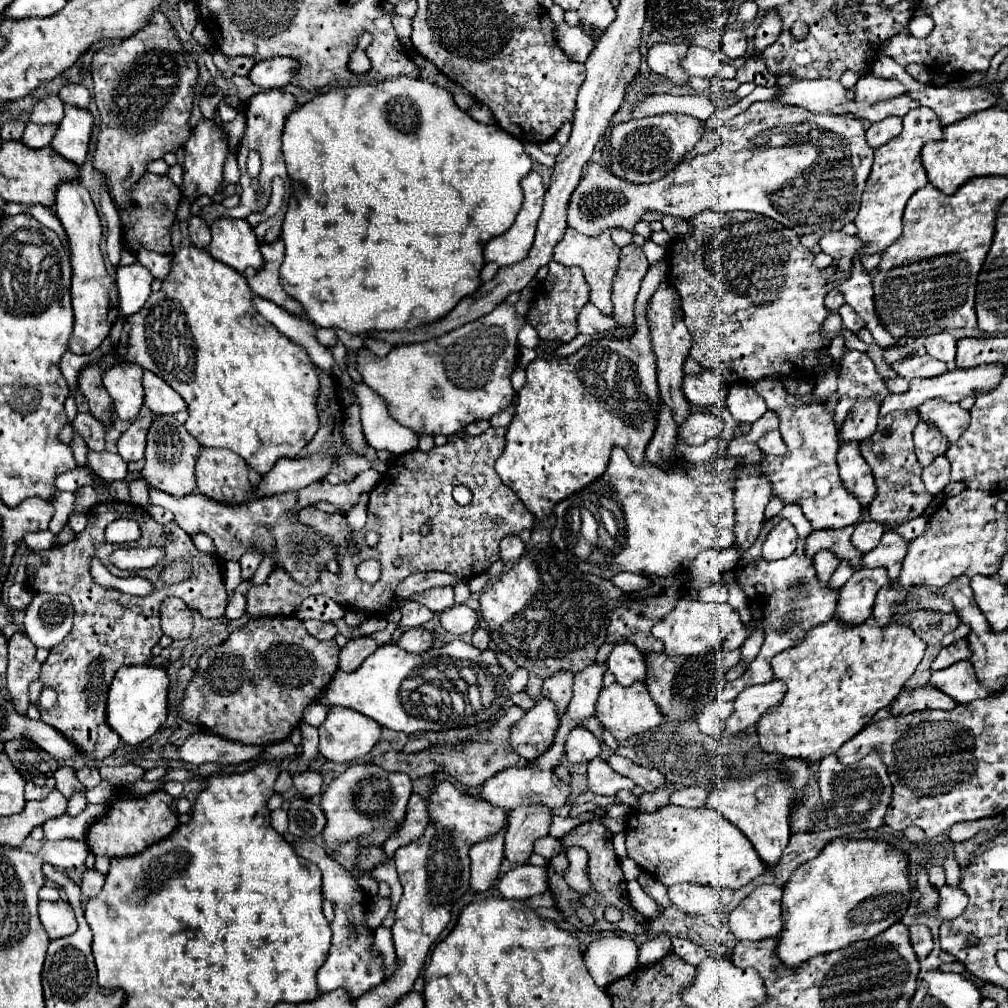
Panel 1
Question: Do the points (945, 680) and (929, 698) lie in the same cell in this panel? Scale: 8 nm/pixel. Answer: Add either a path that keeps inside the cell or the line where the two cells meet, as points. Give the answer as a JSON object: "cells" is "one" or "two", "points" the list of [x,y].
{"cells":"two","points":[[930,683],[931,685],[934,685],[934,688],[940,689],[943,693],[946,693],[946,696],[952,697],[958,704]]}

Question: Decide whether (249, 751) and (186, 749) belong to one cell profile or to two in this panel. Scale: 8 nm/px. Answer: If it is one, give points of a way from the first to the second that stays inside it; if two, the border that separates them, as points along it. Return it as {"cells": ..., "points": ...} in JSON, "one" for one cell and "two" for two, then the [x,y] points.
{"cells":"one","points":[[215,741]]}

